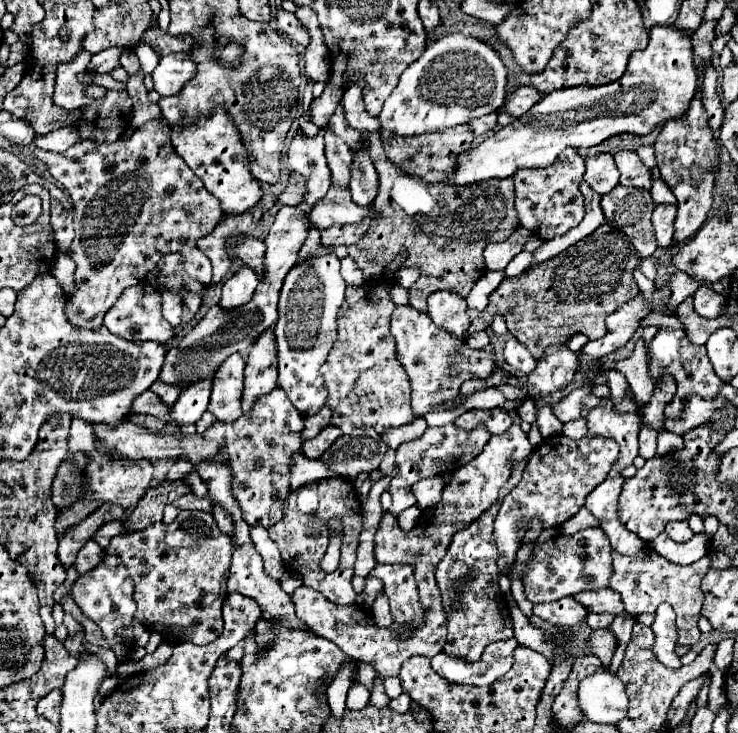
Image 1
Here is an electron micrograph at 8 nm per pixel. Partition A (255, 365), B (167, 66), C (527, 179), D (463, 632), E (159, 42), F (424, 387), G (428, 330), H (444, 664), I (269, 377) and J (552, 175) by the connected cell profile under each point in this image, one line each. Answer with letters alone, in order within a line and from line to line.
A I
B
C J
D
E
F G
H

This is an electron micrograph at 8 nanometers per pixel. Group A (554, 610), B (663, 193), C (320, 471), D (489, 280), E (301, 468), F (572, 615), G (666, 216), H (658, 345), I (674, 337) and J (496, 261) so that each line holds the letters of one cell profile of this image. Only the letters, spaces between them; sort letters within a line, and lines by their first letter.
A F
B
C E
D
G
H I
J

